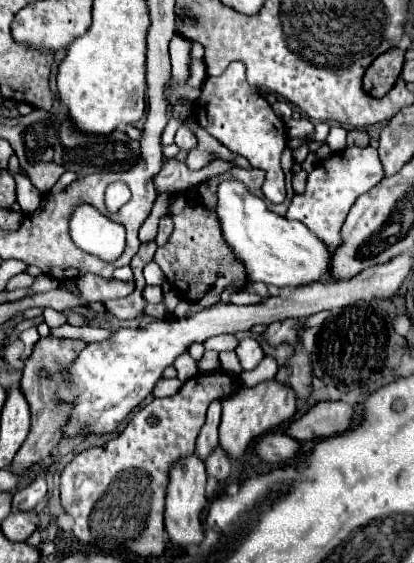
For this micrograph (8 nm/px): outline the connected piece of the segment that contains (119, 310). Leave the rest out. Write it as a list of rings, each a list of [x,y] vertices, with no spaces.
[[[139,275],[139,277],[135,277],[135,291],[129,297],[115,299],[115,301],[105,301],[107,311],[111,311],[119,319],[135,319],[135,317],[141,317],[145,313],[143,311],[145,309],[143,289],[145,289],[145,279],[143,279],[143,275]]]

